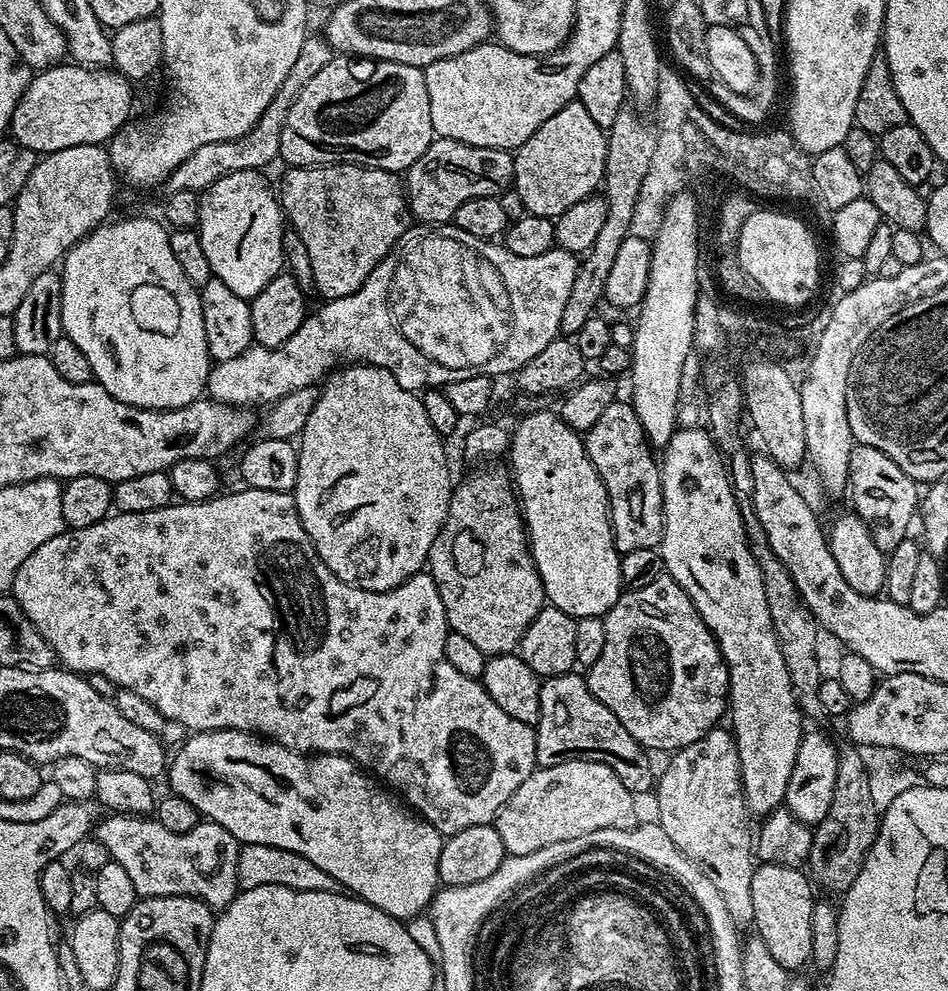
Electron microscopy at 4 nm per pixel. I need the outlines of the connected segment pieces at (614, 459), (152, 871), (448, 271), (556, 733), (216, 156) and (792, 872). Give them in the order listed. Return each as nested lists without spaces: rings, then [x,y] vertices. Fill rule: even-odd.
[[[617,398],[613,404],[606,406],[606,411],[598,417],[598,422],[590,426],[590,430],[583,437],[583,442],[590,462],[594,462],[606,486],[608,515],[612,517],[612,537],[617,552],[623,554],[630,550],[659,548],[664,533],[664,499],[660,485],[660,466],[657,457],[652,457],[654,449],[648,443],[646,434],[642,430],[642,422],[638,422],[638,414],[633,410],[631,403],[624,401],[623,404],[623,399]]]
[[[108,814],[95,825],[94,838],[110,850],[110,858],[126,869],[134,881],[137,897],[193,896],[214,910],[223,910],[241,891],[238,880],[240,841],[222,826],[201,822],[186,834],[166,830],[162,822],[148,816]]]
[[[455,222],[446,224],[417,223],[405,230],[402,238],[390,250],[388,257],[373,270],[370,278],[366,278],[366,282],[357,292],[346,298],[324,300],[321,303],[321,308],[313,316],[312,313],[305,315],[302,326],[298,326],[298,330],[294,330],[294,334],[290,334],[290,338],[286,338],[286,342],[282,342],[282,346],[277,348],[253,346],[242,354],[238,354],[238,358],[226,358],[213,363],[212,367],[208,369],[206,392],[211,399],[217,400],[219,404],[237,406],[262,404],[262,406],[269,406],[278,398],[290,394],[290,390],[299,390],[301,386],[310,386],[311,384],[319,385],[329,373],[349,362],[373,364],[382,370],[390,370],[390,374],[394,374],[394,378],[398,378],[398,386],[413,390],[440,388],[458,378],[470,378],[474,375],[499,378],[499,376],[506,375],[507,372],[508,375],[514,374],[522,366],[526,366],[526,362],[530,362],[530,358],[534,358],[534,354],[538,354],[546,346],[550,346],[550,342],[561,335],[562,310],[566,310],[566,302],[570,298],[570,290],[574,286],[578,273],[580,273],[580,260],[577,253],[568,252],[565,248],[554,246],[550,250],[546,250],[546,254],[538,254],[538,258],[522,258],[522,254],[514,254],[509,248],[504,247],[503,243],[496,240],[483,240],[482,238],[474,238],[474,234],[466,234],[466,230],[462,230]],[[412,344],[426,359],[433,360],[436,364],[412,364]]]
[[[579,671],[549,676],[540,685],[540,721],[536,729],[536,762],[539,767],[549,768],[562,762],[602,762],[622,778],[622,786],[633,794],[651,793],[654,788],[652,760],[645,748],[594,698],[587,679]]]
[[[316,34],[305,35],[302,42],[302,51],[298,53],[298,58],[294,62],[294,67],[290,69],[290,74],[286,74],[286,82],[274,94],[270,106],[262,110],[262,118],[254,122],[254,126],[242,138],[234,138],[226,142],[209,142],[207,146],[201,146],[190,154],[184,162],[179,164],[168,176],[166,188],[168,192],[177,192],[178,190],[190,190],[197,194],[203,193],[205,188],[210,187],[218,178],[226,178],[226,174],[234,174],[238,170],[254,170],[255,172],[267,169],[267,164],[277,163],[280,160],[280,147],[282,146],[282,126],[286,122],[286,114],[290,114],[290,106],[302,94],[302,86],[310,82],[330,62],[334,55],[334,49],[328,45],[323,35]]]
[[[761,863],[750,882],[750,895],[754,897],[754,928],[766,942],[766,950],[789,970],[800,968],[812,959],[810,950],[810,914],[814,903],[814,884],[803,876],[800,868]]]

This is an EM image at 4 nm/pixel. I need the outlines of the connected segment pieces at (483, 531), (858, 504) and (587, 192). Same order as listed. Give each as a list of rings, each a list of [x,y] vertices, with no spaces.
[[[480,466],[477,472],[472,472],[464,481],[457,483],[452,489],[452,497],[450,498],[450,506],[448,513],[444,519],[442,530],[438,534],[438,538],[434,538],[434,546],[430,546],[430,554],[426,565],[427,571],[434,578],[434,582],[438,586],[438,594],[442,598],[442,606],[446,610],[446,618],[448,619],[448,627],[451,631],[462,634],[470,642],[474,642],[474,646],[478,646],[478,650],[482,650],[485,657],[498,656],[502,652],[515,653],[517,651],[522,634],[526,630],[526,626],[530,626],[530,622],[534,622],[534,618],[538,614],[538,610],[546,607],[546,597],[544,595],[544,587],[540,581],[540,575],[536,569],[536,563],[532,557],[532,549],[528,546],[528,530],[524,522],[524,514],[520,507],[518,493],[512,483],[512,478],[507,467],[504,468],[488,468],[492,466]]]
[[[855,443],[850,450],[849,460],[850,492],[852,490],[852,504],[855,515],[868,525],[870,534],[881,550],[890,554],[898,542],[902,542],[909,535],[908,527],[912,524],[921,503],[921,493],[916,493],[917,481],[912,480],[882,450],[874,446]]]
[[[571,100],[554,118],[546,118],[514,152],[514,188],[522,196],[527,215],[555,218],[570,210],[574,202],[593,195],[604,179],[607,153],[605,129],[590,118],[579,100]]]

